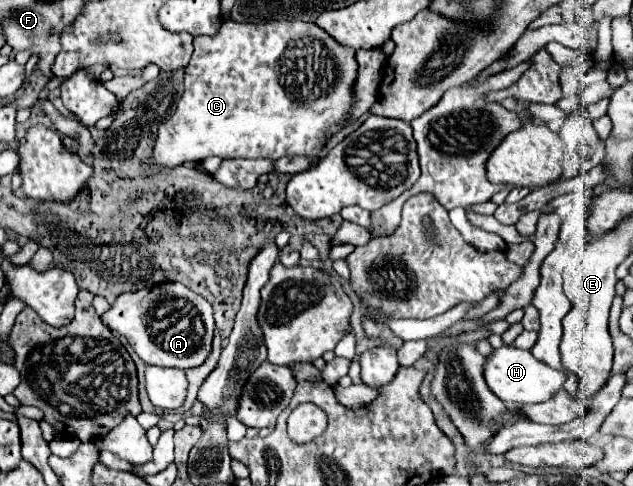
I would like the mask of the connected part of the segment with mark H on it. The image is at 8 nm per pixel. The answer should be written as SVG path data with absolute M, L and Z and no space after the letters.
M503 346L493 350L485 362L485 382L487 386L507 404L519 408L521 404L539 404L553 398L555 392L563 388L565 374L561 370L549 368L545 362L537 360L529 350L519 350L515 346Z

